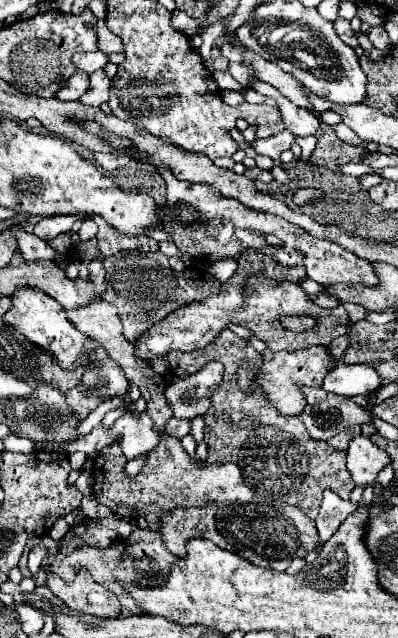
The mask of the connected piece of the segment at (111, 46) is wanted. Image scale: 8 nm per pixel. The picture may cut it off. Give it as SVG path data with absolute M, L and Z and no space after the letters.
M104 19L98 21L98 49L102 53L106 53L106 55L108 53L120 53L122 51L122 41L114 33L108 31Z

